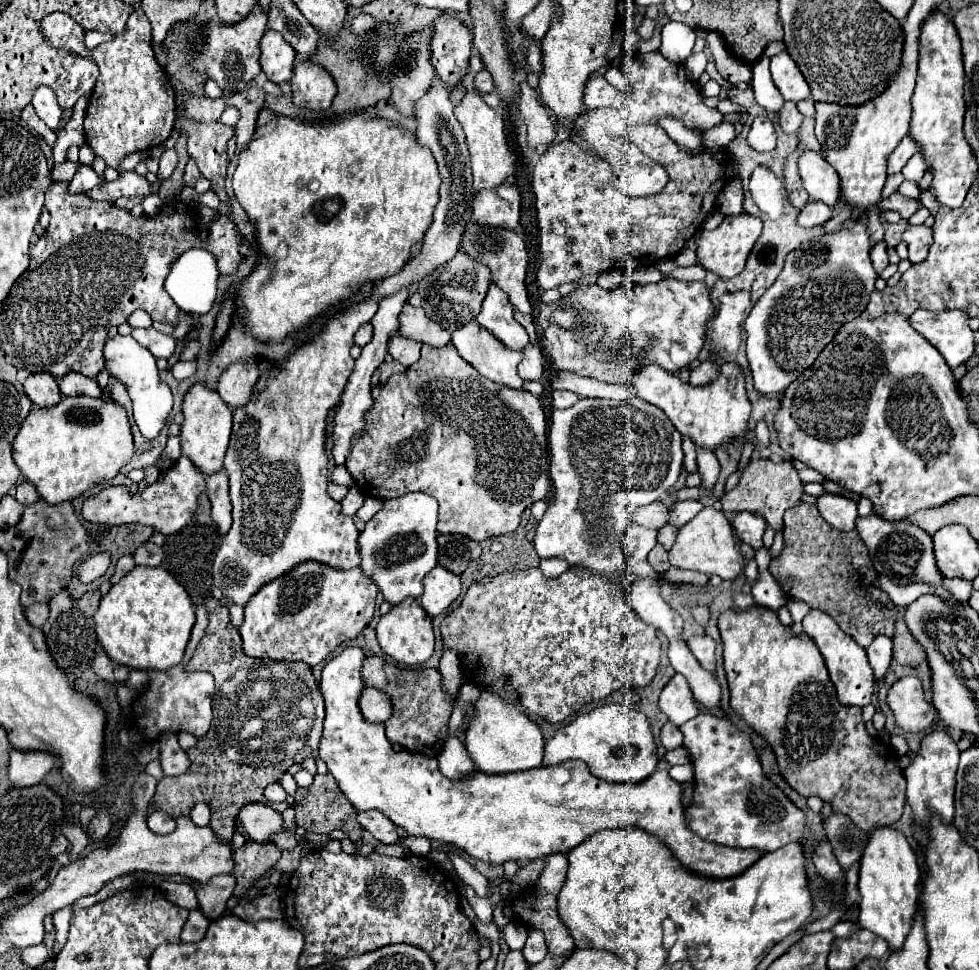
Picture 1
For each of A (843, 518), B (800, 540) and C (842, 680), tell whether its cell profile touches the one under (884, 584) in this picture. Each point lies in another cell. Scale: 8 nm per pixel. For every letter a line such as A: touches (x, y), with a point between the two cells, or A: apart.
A: apart
B: touches (884, 592)
C: apart

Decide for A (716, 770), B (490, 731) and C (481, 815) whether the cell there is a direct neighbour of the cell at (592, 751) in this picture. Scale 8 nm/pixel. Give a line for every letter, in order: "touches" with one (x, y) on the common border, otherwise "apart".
A: apart
B: touches (542, 754)
C: touches (596, 775)

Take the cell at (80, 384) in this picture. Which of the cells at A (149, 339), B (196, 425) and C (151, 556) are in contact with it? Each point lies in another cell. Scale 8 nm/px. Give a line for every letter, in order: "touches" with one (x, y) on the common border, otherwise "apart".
A: apart
B: apart
C: apart

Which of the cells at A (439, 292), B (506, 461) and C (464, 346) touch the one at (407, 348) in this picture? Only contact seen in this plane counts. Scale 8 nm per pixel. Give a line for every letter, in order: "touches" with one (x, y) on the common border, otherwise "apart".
A: apart
B: touches (418, 358)
C: apart

